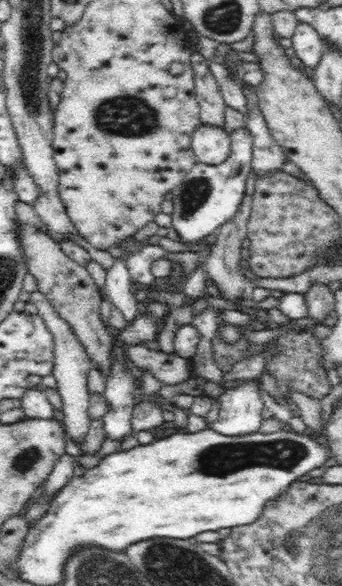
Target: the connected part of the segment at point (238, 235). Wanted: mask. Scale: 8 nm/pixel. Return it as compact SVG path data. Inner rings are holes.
M244 194L240 208L236 210L236 214L225 222L216 230L217 240L210 250L210 254L206 258L206 270L209 278L215 282L220 291L221 296L226 300L248 300L252 299L252 292L254 292L254 284L248 279L240 269L243 240L247 237L247 224L251 214L251 197Z

